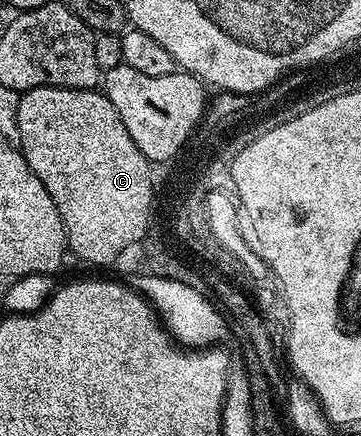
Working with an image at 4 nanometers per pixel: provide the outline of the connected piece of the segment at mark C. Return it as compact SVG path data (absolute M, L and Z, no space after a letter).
M42 86L32 90L24 90L19 94L19 107L17 108L17 128L19 136L17 145L22 150L29 168L45 184L49 196L53 196L53 204L57 204L57 212L61 212L63 227L67 233L67 245L72 255L76 254L83 262L88 262L97 268L107 268L107 259L114 258L123 246L131 242L131 235L141 234L143 225L147 219L148 203L150 201L150 182L148 181L147 163L144 162L145 156L137 144L133 144L133 136L129 136L129 128L121 124L121 116L117 116L117 108L107 99L106 94L98 89L93 90L70 90L60 86Z

